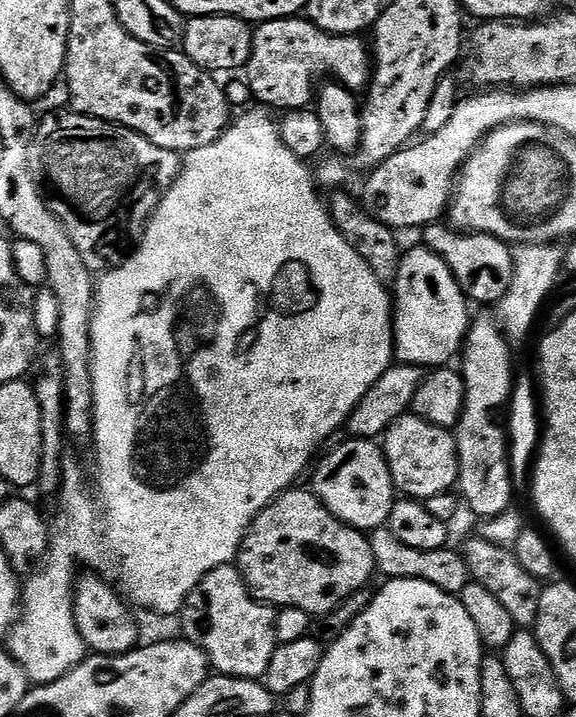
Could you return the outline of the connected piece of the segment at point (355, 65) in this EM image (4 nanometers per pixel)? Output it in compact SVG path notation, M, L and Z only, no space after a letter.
M307 18L257 23L252 34L252 53L246 65L246 81L252 91L252 100L268 110L307 109L314 100L312 80L323 81L327 72L335 83L351 92L363 93L372 78L372 64L369 45L360 39L356 34L334 36L331 32L323 32Z

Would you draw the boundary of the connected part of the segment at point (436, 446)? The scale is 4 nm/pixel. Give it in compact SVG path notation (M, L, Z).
M405 414L398 417L384 433L382 447L397 493L423 502L434 494L452 492L457 487L460 459L456 453L456 437L449 429L439 428L422 418Z

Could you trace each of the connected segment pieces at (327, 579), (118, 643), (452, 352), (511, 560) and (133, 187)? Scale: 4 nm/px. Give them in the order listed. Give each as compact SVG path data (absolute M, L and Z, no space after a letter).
M295 491L279 493L271 504L267 504L256 515L240 544L238 567L249 594L255 600L277 609L306 610L313 618L323 618L339 608L346 598L350 598L350 594L354 594L359 588L369 587L368 579L374 576L376 563L368 536L361 529L351 528L329 512L315 491Z
M87 575L75 581L72 594L74 622L85 649L97 656L121 656L131 652L141 643L140 628L132 617L133 609L103 575Z
M417 246L400 257L392 300L392 347L399 363L435 370L457 359L468 334L470 301L438 254Z
M483 538L468 540L462 545L464 561L468 563L469 577L475 583L486 586L498 602L509 612L510 618L514 618L517 629L532 630L536 627L538 618L538 606L542 591L541 581L535 580L528 571L518 562L515 551L511 547L495 544Z
M71 110L43 117L28 146L32 181L94 274L118 268L132 255L181 163L181 153L162 150L134 130Z

